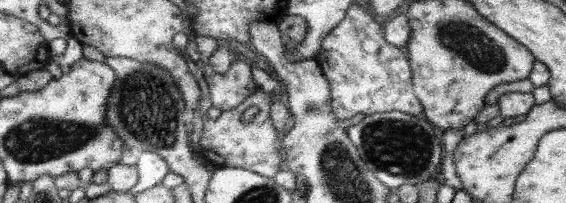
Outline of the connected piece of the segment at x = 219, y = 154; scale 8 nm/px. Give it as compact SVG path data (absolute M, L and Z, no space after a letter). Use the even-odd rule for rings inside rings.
M262 89L254 91L235 108L222 110L218 119L210 119L206 113L202 115L202 137L199 142L199 155L206 163L216 167L238 166L259 173L264 177L274 178L280 169L284 169L284 156L276 148L280 140L279 132L273 127L269 111L272 97L275 93L264 92ZM247 108L256 108L258 112L251 121L243 123L244 111Z

